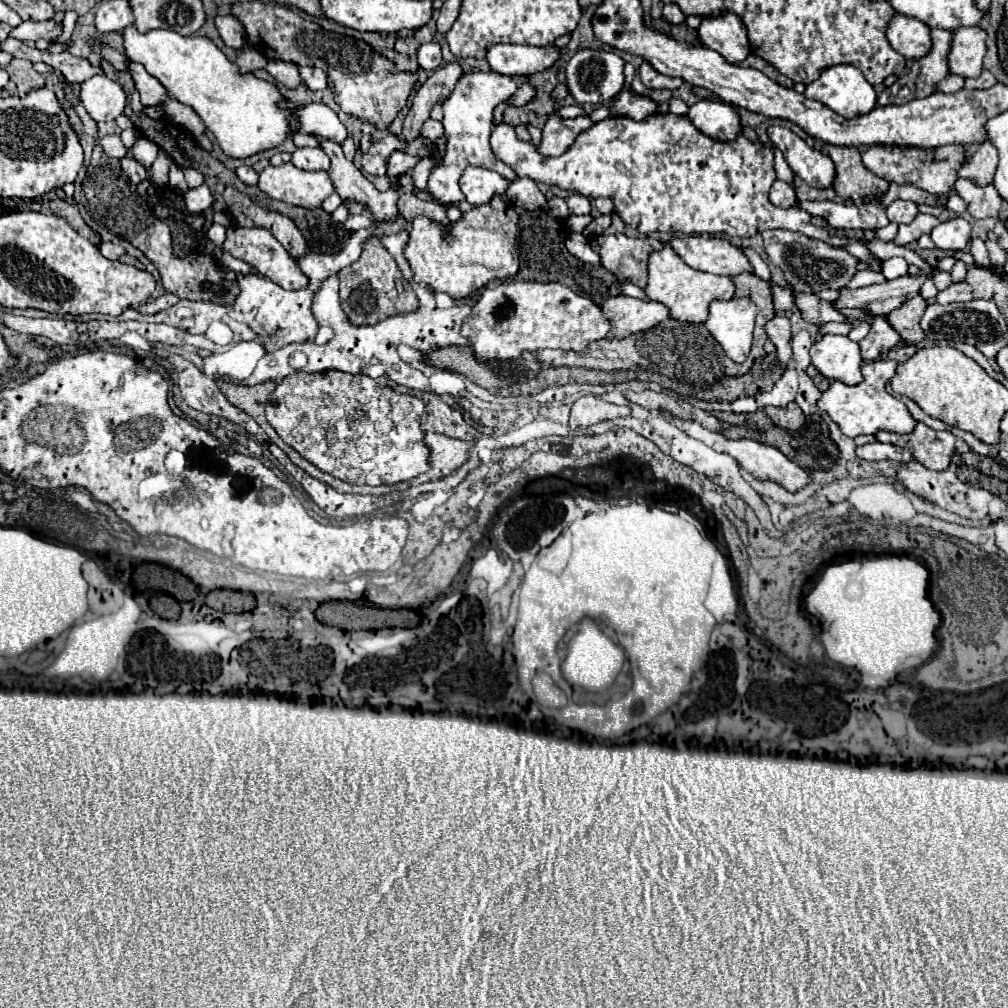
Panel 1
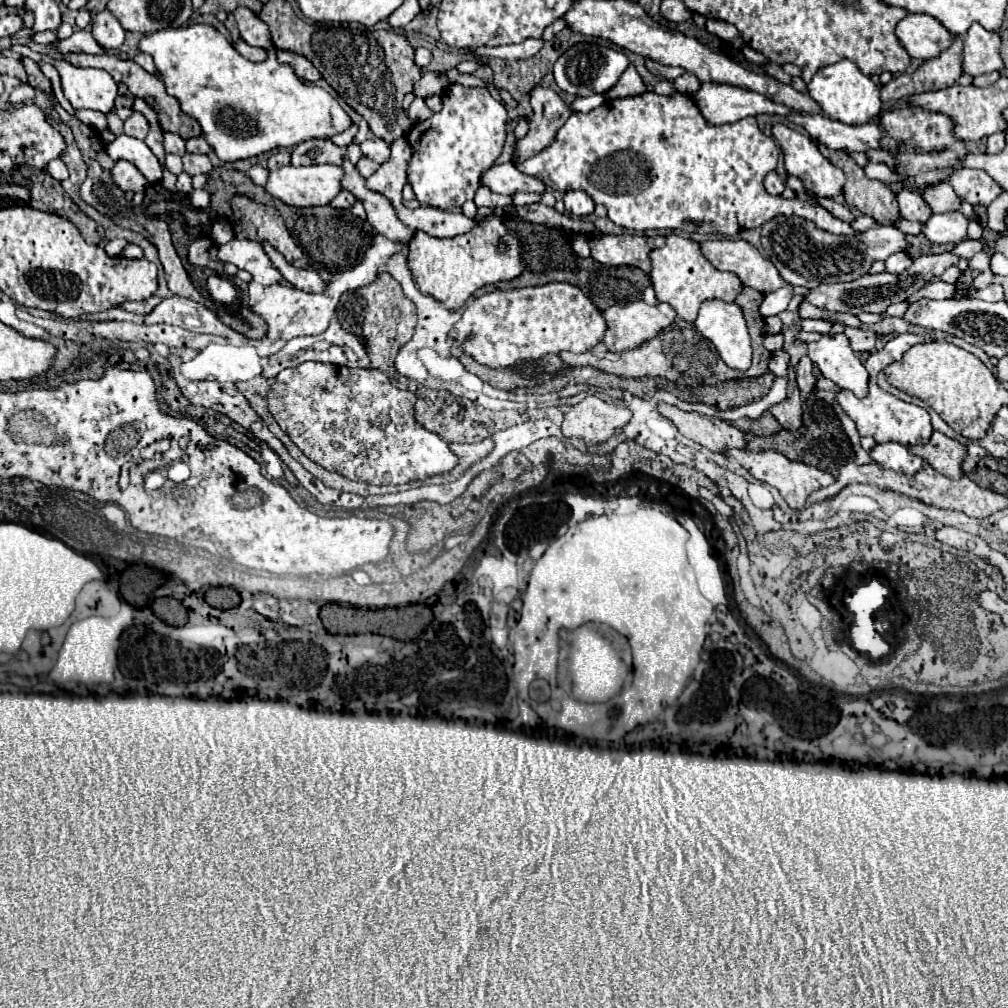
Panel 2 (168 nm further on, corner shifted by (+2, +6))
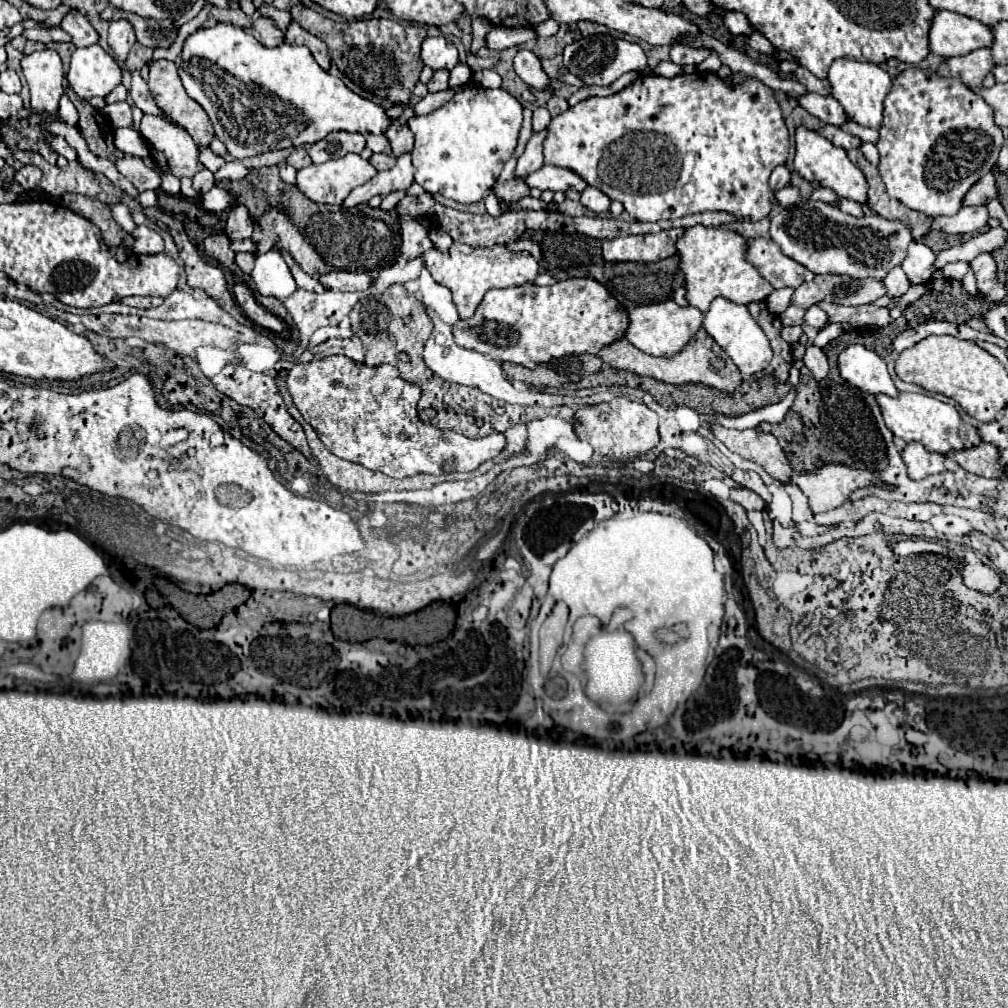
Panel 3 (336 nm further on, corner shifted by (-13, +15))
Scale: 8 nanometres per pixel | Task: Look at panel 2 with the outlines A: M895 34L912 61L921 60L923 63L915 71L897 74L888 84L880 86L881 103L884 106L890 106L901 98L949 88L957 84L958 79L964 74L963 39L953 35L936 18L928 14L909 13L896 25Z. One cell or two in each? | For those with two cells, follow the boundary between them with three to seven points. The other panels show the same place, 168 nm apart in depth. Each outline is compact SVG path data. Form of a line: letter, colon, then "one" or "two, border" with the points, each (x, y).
A: two, border (955, 36), (951, 44), (939, 54), (923, 61)

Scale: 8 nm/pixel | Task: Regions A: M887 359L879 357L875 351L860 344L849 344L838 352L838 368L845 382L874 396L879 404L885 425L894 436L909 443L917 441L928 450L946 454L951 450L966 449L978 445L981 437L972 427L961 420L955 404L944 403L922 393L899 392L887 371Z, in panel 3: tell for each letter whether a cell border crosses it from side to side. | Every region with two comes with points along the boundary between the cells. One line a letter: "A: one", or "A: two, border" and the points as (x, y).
A: two, border (899, 392), (895, 396), (881, 393), (873, 395)

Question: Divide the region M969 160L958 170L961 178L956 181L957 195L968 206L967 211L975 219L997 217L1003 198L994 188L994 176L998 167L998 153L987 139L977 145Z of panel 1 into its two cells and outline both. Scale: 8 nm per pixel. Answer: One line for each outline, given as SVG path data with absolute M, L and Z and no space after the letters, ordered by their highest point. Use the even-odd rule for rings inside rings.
M986 139L984 142L977 145L974 150L976 150L976 152L974 152L974 156L972 156L971 152L970 156L968 156L968 162L963 164L962 168L958 170L959 176L972 181L975 186L985 187L993 185L994 176L998 167L998 153L996 148Z
M959 178L955 189L957 195L963 198L968 206L967 211L973 218L985 219L997 217L999 214L1003 198L998 194L994 185L979 187L966 178Z

